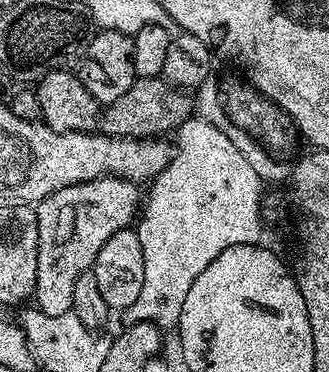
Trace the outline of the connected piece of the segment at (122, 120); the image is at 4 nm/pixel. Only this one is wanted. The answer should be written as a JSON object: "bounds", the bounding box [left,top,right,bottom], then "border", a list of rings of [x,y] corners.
{"bounds":[99,78,195,138],"border":[[[135,78],[128,91],[103,110],[99,128],[103,134],[110,136],[153,138],[178,130],[184,121],[193,116],[195,109],[195,98],[187,90],[176,88],[166,79]]]}

